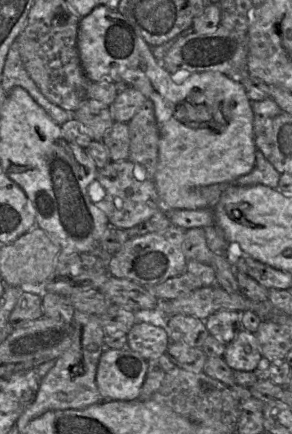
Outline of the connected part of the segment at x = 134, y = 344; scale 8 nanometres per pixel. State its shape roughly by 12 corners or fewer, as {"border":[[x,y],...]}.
{"border":[[135,324],[127,348],[146,361],[166,354],[171,343],[163,326]]}

